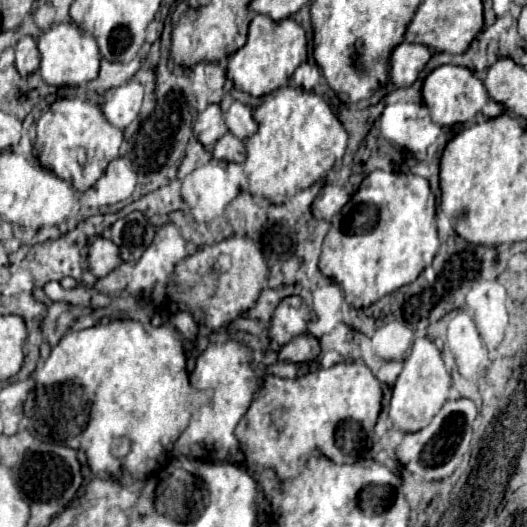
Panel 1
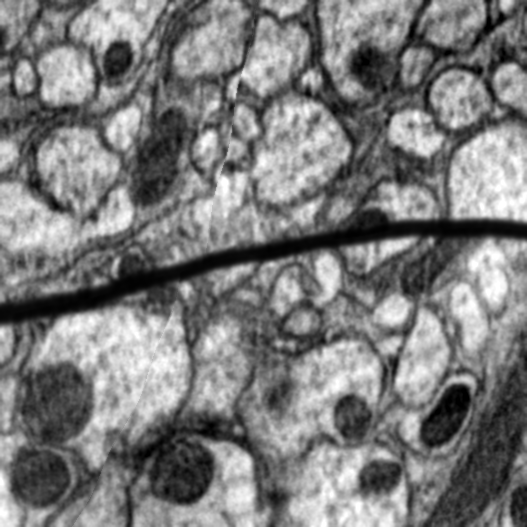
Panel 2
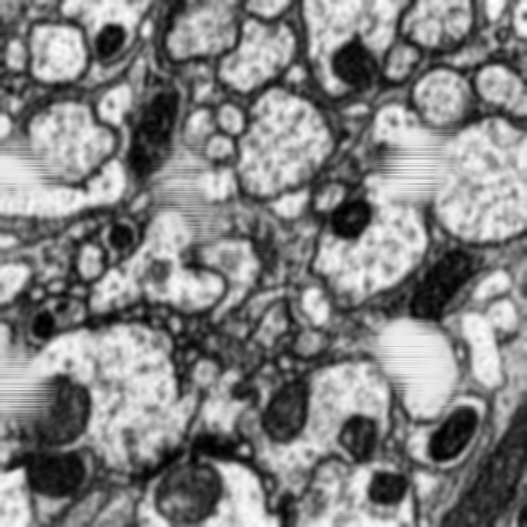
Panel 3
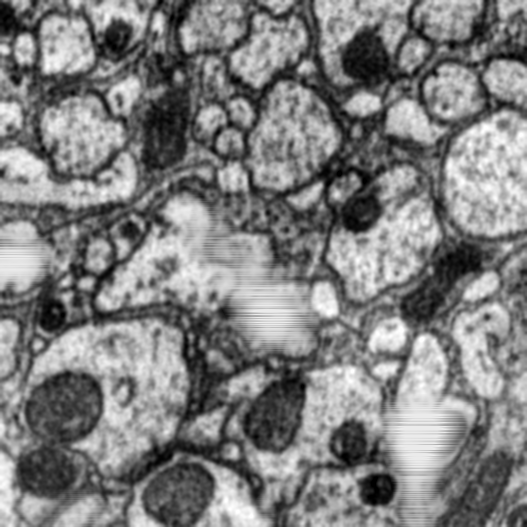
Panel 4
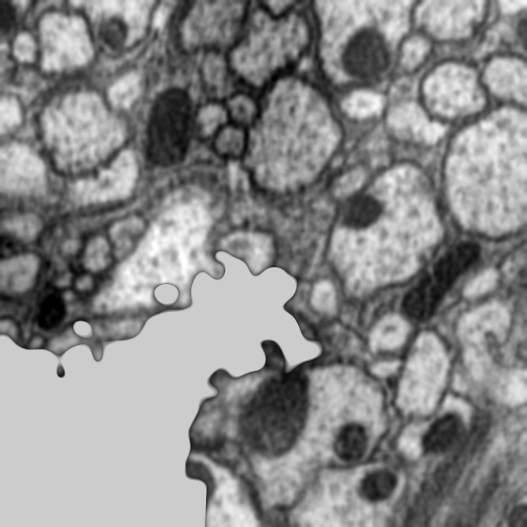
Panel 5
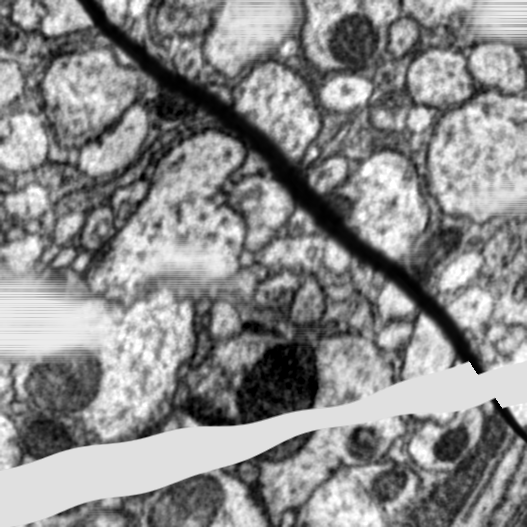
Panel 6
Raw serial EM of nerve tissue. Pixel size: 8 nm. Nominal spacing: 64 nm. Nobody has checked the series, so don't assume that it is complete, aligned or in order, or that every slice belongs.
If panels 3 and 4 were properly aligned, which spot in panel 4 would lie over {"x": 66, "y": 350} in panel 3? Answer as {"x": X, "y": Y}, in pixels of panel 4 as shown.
{"x": 76, "y": 346}

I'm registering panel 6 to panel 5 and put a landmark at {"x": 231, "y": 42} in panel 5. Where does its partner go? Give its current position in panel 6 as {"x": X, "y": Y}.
{"x": 207, "y": 33}

